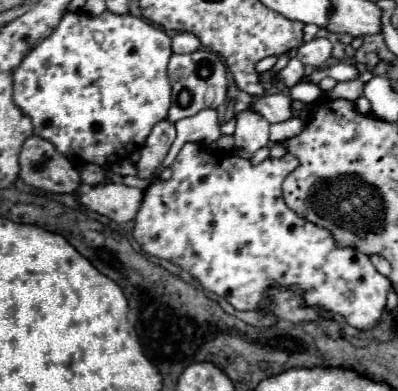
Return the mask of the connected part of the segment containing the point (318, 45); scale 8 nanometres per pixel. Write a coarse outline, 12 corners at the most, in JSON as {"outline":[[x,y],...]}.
{"outline":[[312,39],[298,49],[298,59],[324,67],[332,55],[328,39]]}

